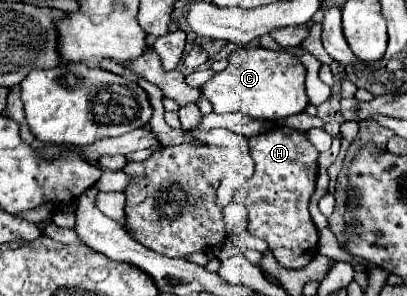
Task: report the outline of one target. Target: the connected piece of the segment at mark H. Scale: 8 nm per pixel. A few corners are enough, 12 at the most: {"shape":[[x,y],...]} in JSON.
{"shape":[[277,127],[249,139],[233,195],[285,269],[317,255],[317,149]]}

